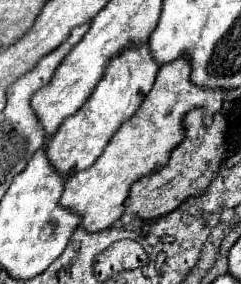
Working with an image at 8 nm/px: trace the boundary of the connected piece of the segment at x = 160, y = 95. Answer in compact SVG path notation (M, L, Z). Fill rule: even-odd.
M186 56L162 66L152 90L148 92L136 114L118 128L98 160L90 168L66 180L64 192L60 196L60 206L78 214L82 218L80 226L86 232L102 232L110 228L116 220L120 220L130 186L142 176L154 172L154 168L166 164L168 152L174 150L184 138L182 118L188 110L202 106L206 108L208 118L214 116L214 112L220 112L224 90L202 88L190 82L190 70L190 60Z

